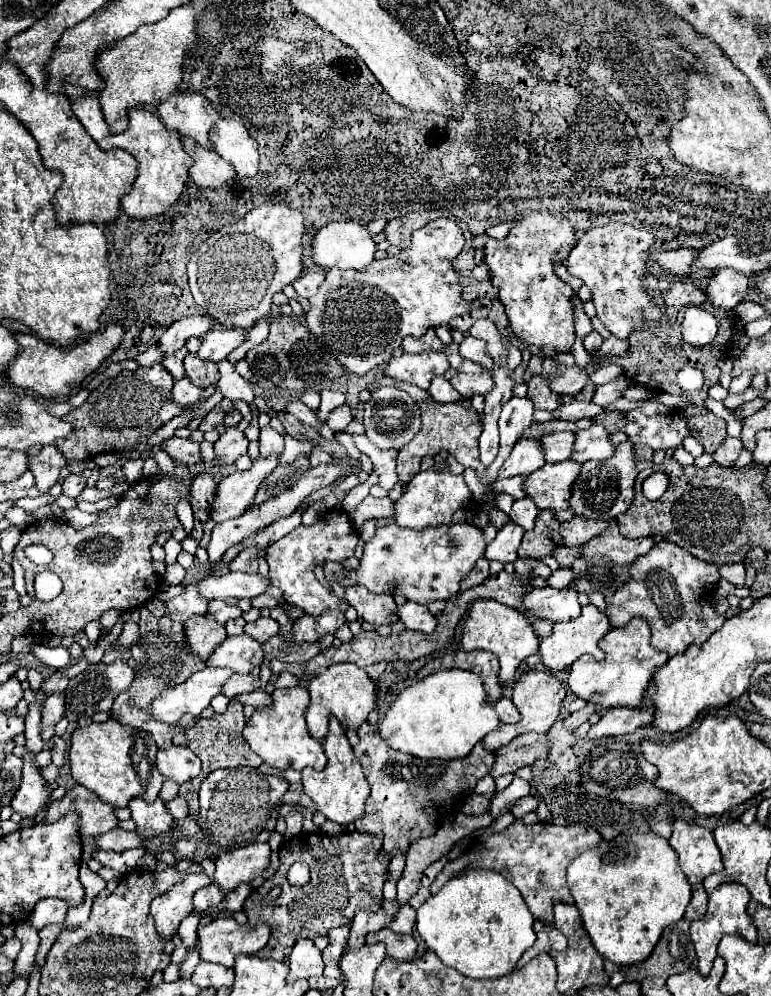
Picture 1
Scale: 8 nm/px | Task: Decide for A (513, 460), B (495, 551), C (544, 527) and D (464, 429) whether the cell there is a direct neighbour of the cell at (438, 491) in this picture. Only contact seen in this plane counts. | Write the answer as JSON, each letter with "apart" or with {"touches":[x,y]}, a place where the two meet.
{"A":"apart","B":"apart","C":"apart","D":{"touches":[412,477]}}

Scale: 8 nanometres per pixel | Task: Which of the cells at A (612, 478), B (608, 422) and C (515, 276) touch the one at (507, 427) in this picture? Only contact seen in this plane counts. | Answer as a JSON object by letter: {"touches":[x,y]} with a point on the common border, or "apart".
{"A":"apart","B":"apart","C":"apart"}

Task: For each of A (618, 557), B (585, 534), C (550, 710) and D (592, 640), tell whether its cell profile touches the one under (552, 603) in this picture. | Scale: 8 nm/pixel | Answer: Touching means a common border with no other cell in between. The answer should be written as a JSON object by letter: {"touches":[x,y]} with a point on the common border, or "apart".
{"A":{"touches":[573,589]},"B":"apart","C":"apart","D":{"touches":[570,619]}}

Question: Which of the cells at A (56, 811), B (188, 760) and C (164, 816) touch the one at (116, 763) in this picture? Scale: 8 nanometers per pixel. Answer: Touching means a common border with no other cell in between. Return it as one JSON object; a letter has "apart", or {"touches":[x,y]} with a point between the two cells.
{"A":{"touches":[96,794]},"B":{"touches":[156,767]},"C":{"touches":[143,799]}}

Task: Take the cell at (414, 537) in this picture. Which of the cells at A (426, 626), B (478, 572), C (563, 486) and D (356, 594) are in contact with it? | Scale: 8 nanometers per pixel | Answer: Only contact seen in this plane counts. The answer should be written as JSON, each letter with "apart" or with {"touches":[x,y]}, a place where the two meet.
{"A":{"touches":[417,602]},"B":{"touches":[469,572]},"C":"apart","D":{"touches":[369,589]}}

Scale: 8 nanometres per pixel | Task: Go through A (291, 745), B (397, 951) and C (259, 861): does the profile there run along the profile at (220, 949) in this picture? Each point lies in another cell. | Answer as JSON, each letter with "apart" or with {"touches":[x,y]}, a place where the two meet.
{"A":"apart","B":"apart","C":"apart"}

